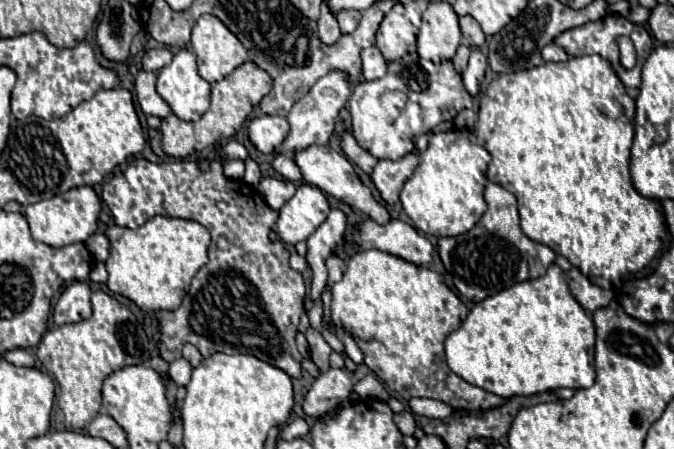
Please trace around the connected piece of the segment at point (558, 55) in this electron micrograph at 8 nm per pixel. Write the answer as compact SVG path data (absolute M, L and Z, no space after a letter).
M547 45L545 49L543 49L543 59L545 61L553 61L553 63L559 63L559 61L569 61L571 59L571 55L563 49L563 47L559 47L559 45Z

